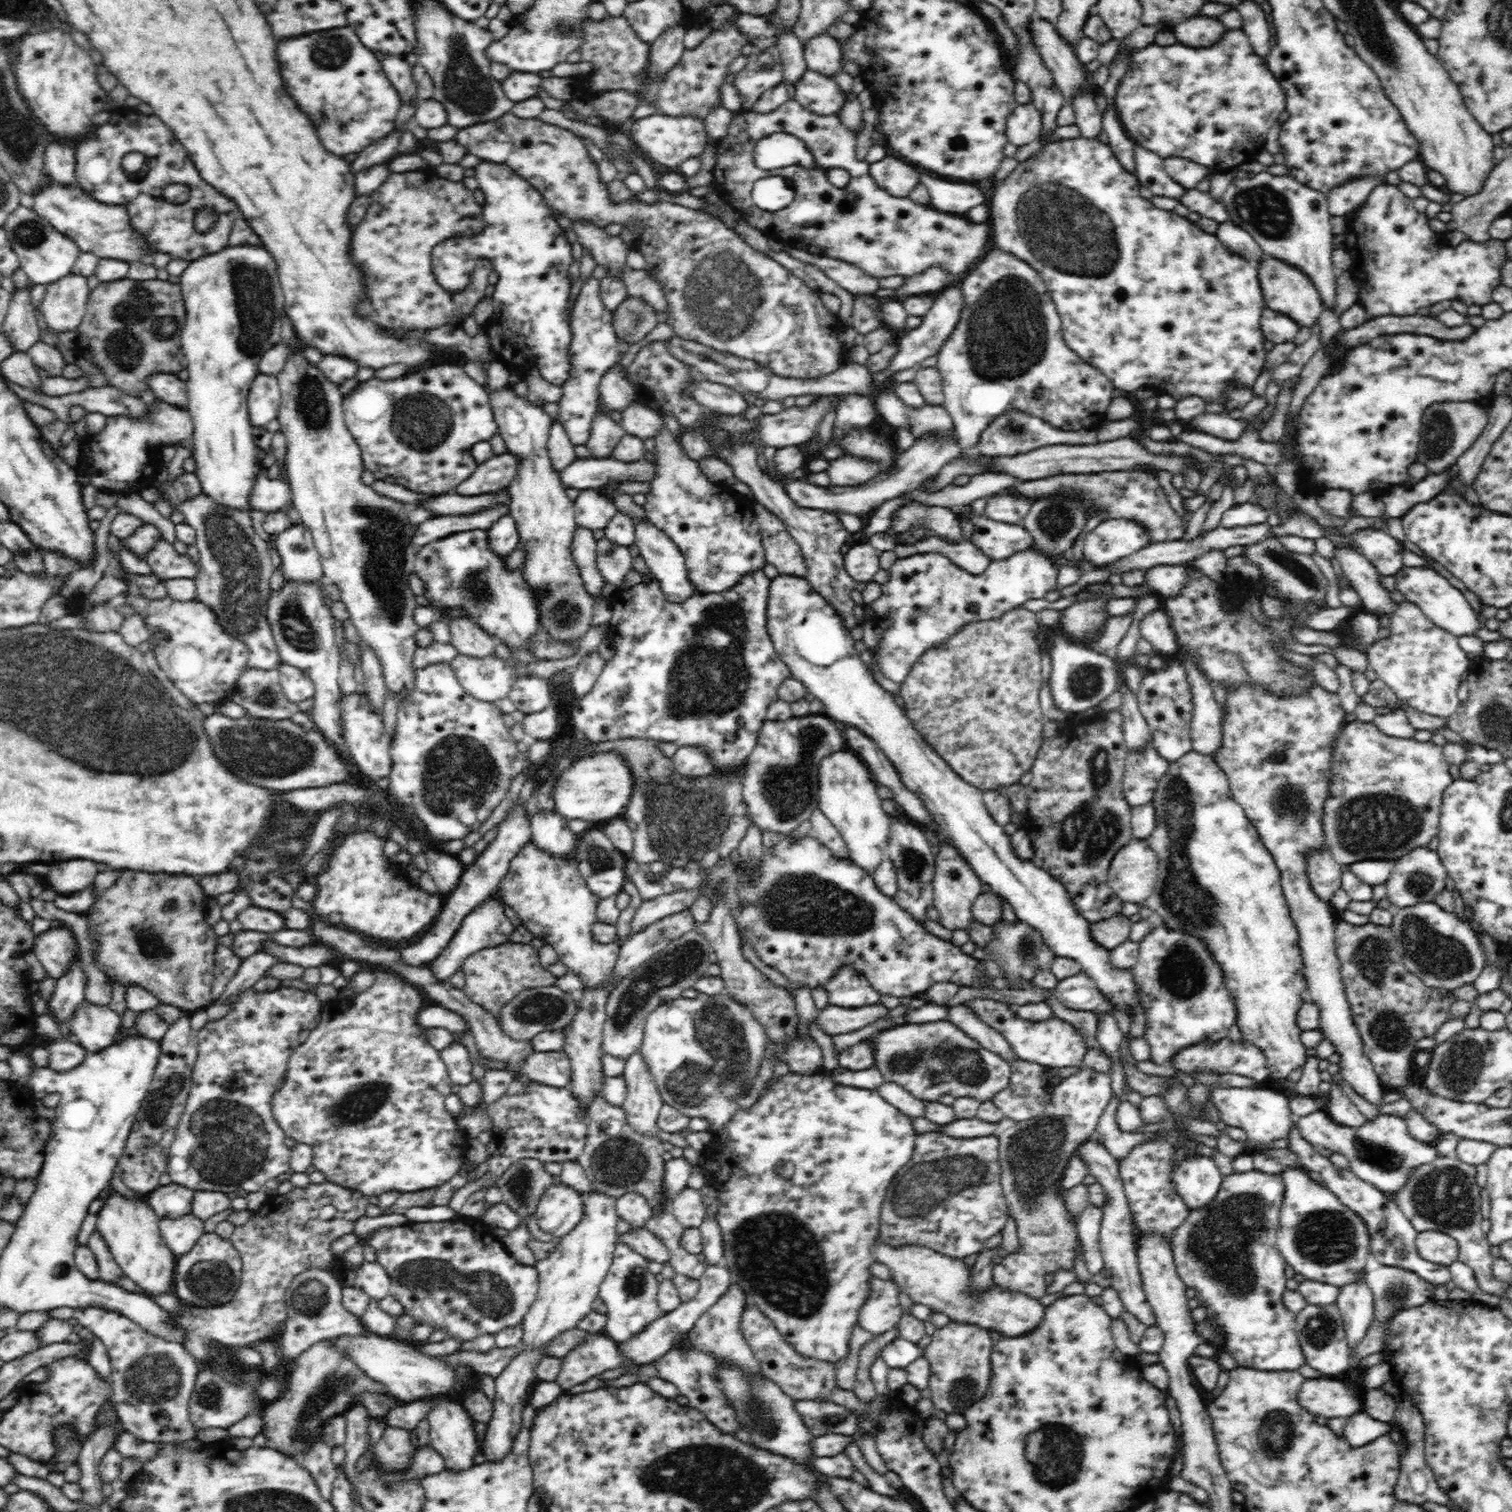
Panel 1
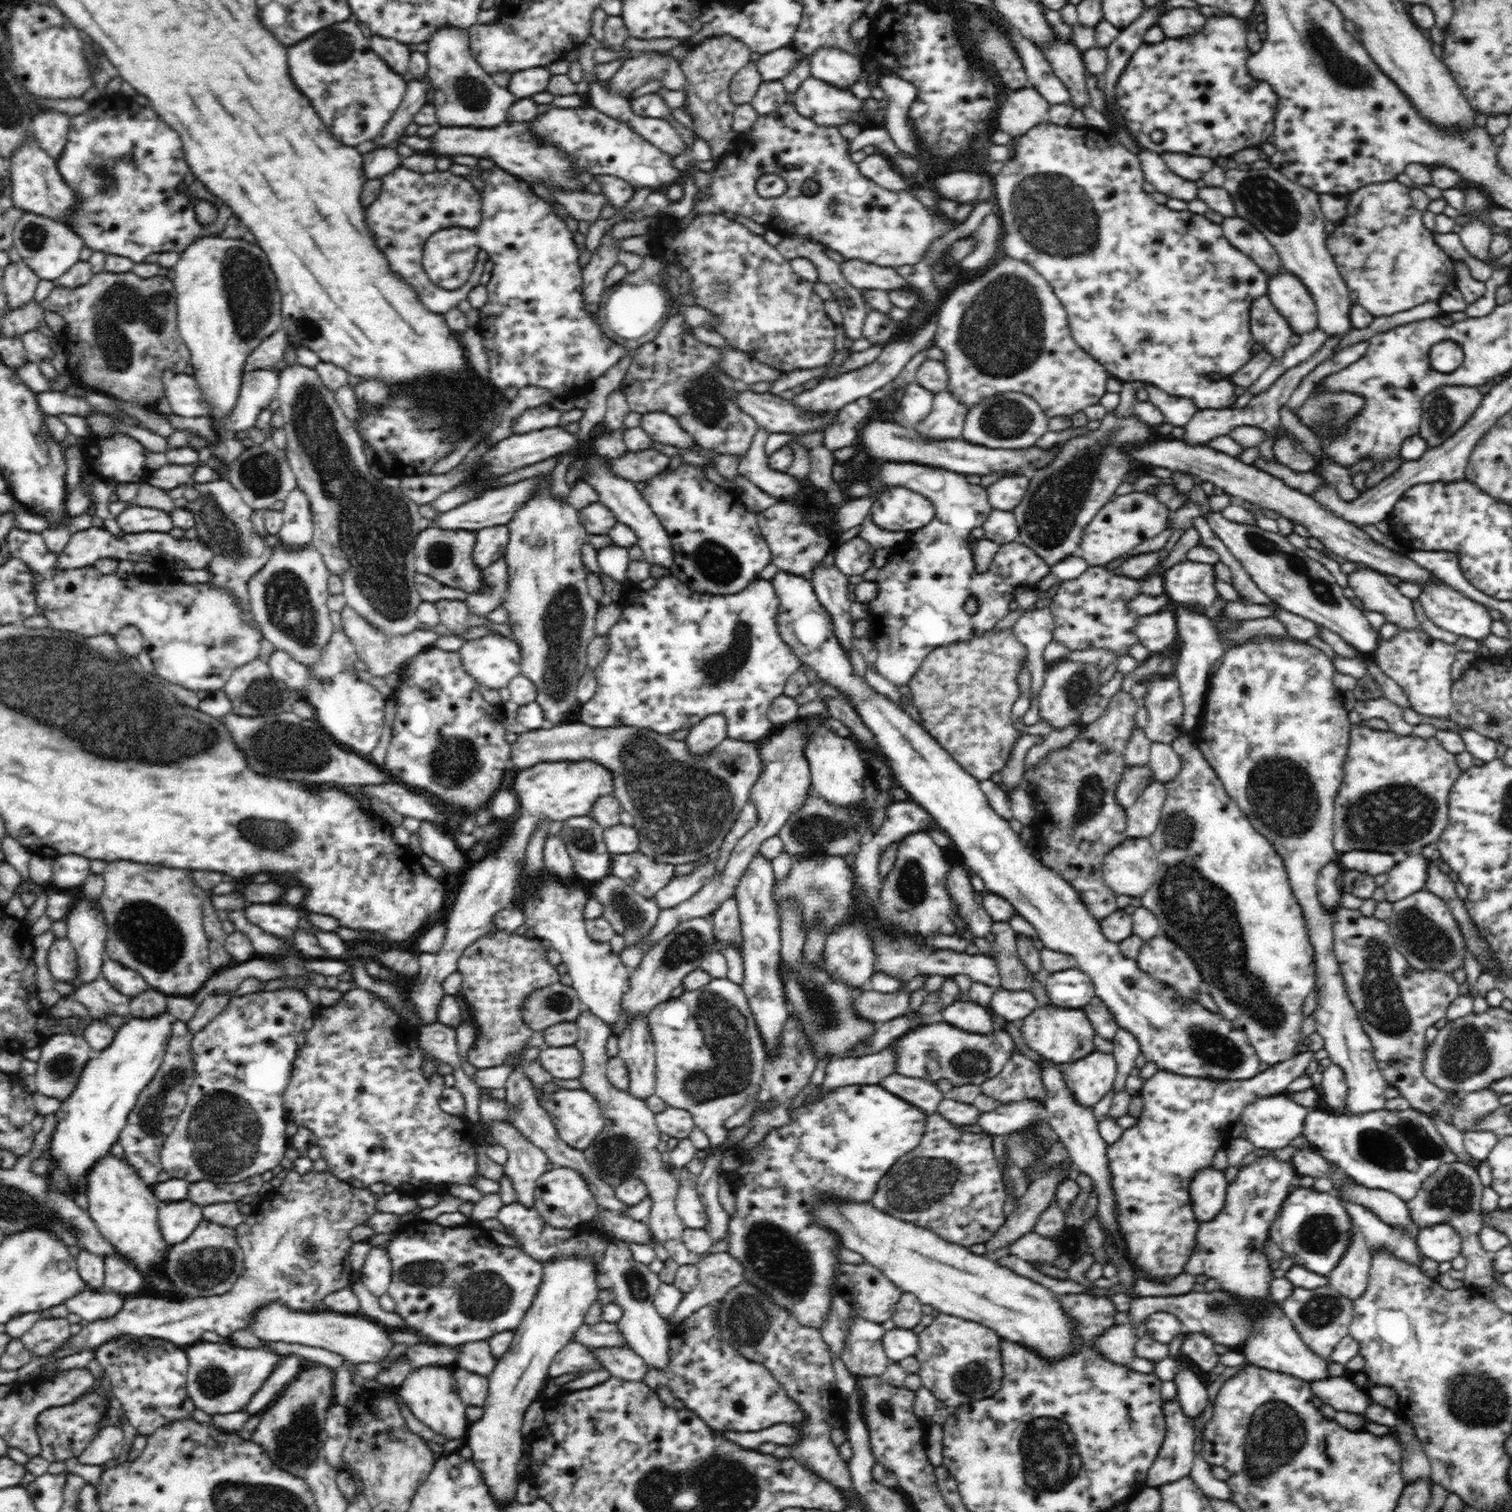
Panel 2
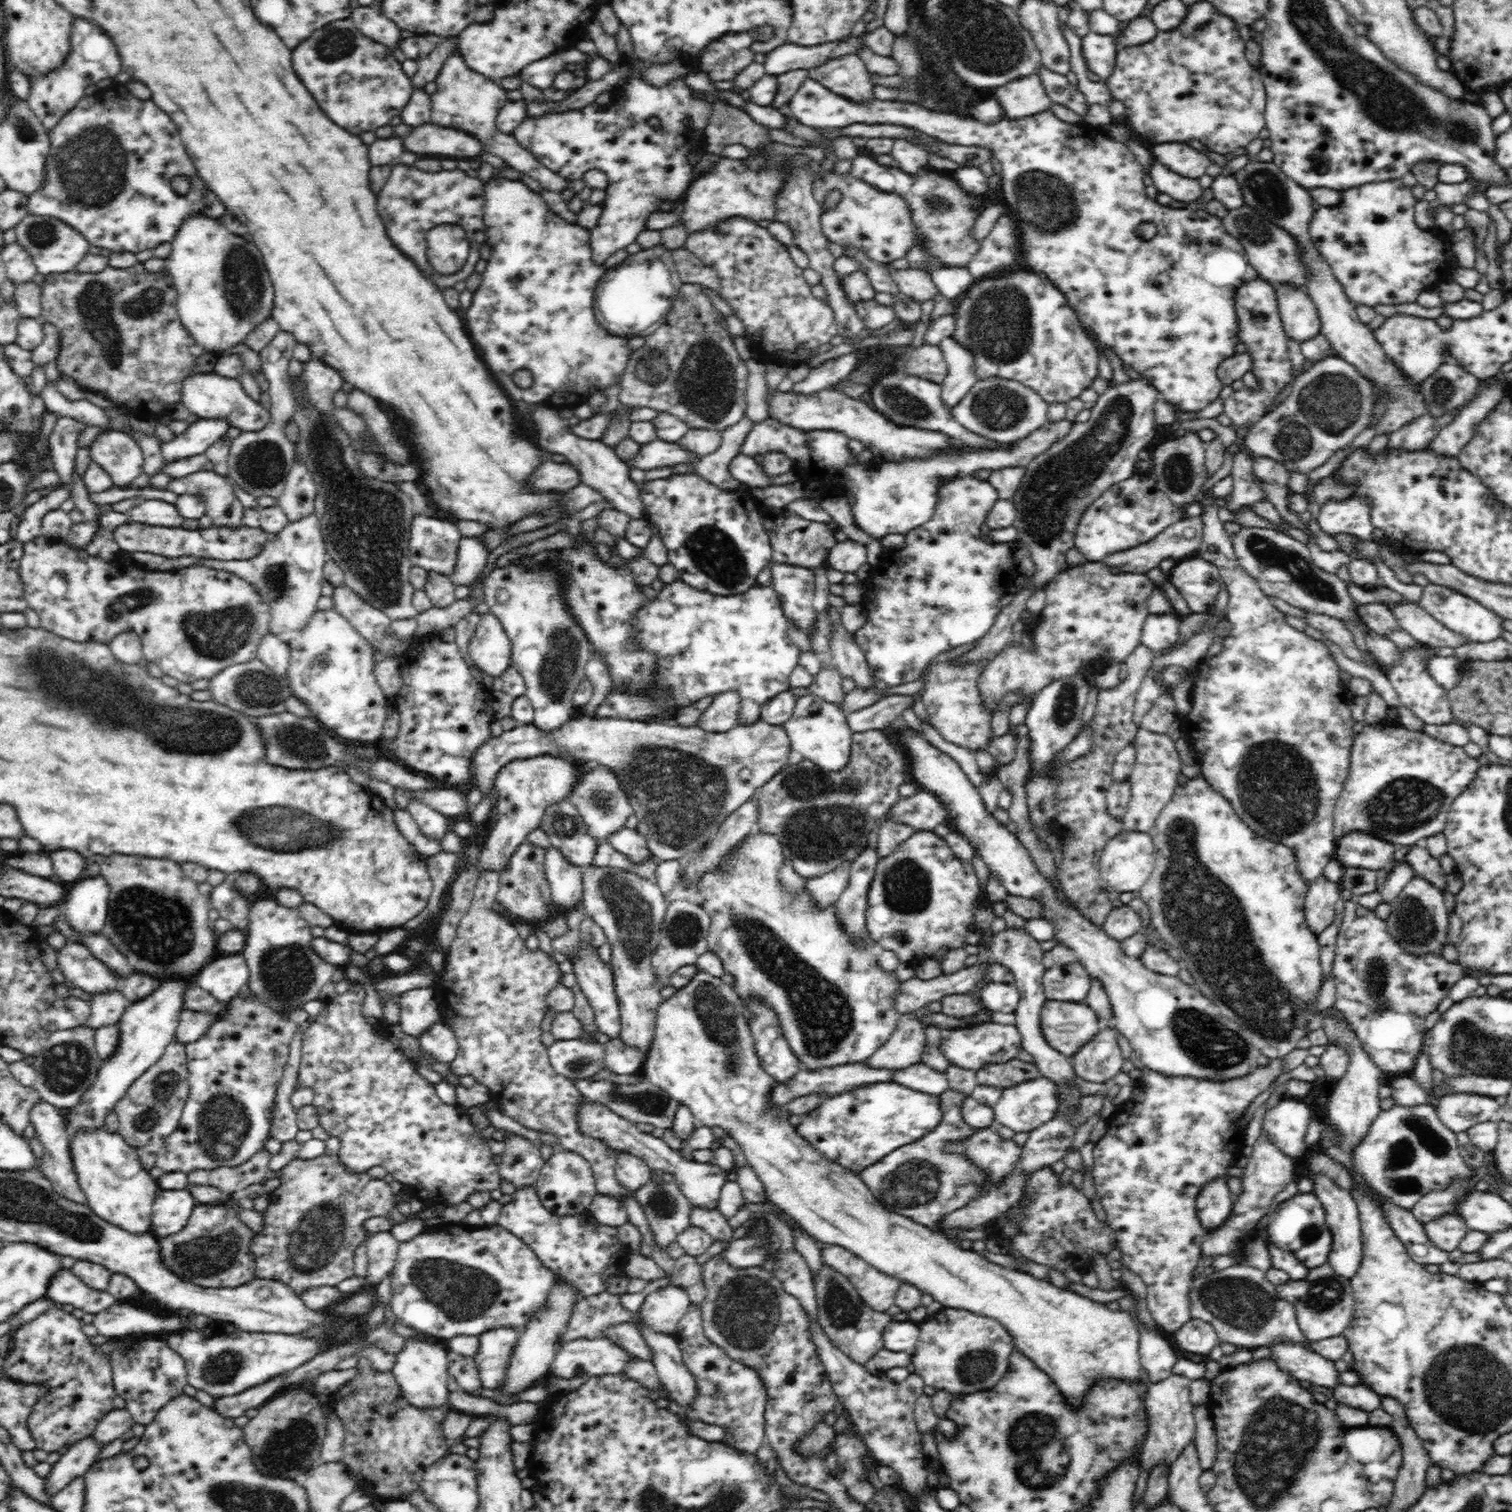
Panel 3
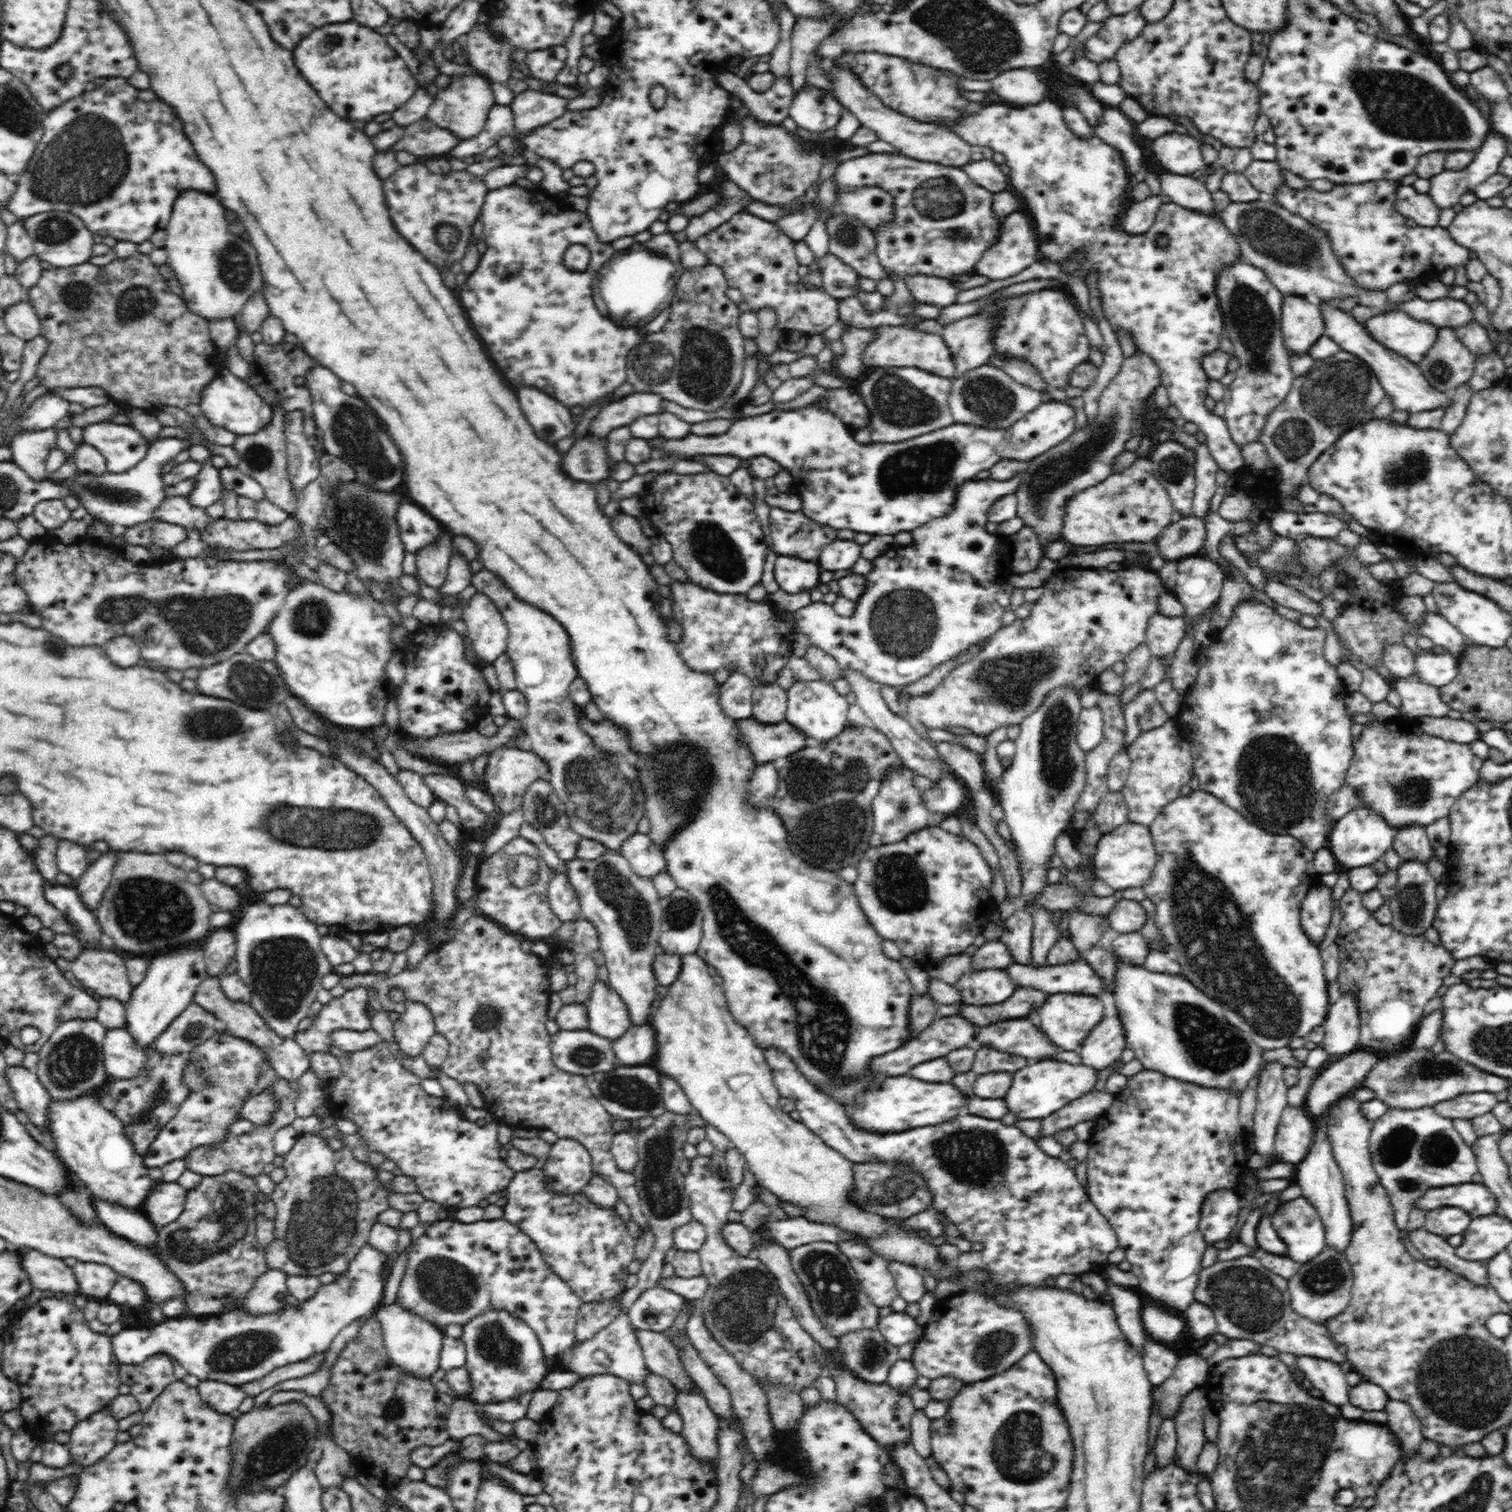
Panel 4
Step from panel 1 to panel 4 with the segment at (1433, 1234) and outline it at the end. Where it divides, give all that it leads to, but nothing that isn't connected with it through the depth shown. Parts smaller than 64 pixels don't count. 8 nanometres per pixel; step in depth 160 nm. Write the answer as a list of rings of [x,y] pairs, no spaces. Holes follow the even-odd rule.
[[[1446,1206],[1428,1211],[1423,1228],[1431,1234],[1448,1239],[1455,1235],[1462,1235],[1470,1226],[1471,1220],[1472,1217],[1464,1209]]]

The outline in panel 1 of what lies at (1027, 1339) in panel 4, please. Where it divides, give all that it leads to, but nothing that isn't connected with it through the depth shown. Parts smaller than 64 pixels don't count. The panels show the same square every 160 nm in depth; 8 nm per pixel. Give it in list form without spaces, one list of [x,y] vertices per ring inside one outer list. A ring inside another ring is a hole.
[[[951,1321],[936,1329],[922,1356],[930,1361],[930,1399],[937,1410],[946,1414],[963,1414],[985,1396],[992,1381],[991,1354],[995,1343],[989,1330],[970,1323]]]

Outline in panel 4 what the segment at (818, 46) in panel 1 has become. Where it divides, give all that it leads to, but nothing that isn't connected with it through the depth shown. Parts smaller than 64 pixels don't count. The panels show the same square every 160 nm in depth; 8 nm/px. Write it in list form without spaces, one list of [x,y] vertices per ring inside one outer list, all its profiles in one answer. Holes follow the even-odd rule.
[[[830,69],[829,74],[833,75],[833,95],[845,109],[856,116],[862,125],[874,130],[879,140],[889,142],[902,154],[916,160],[934,162],[944,166],[964,166],[970,163],[972,146],[968,146],[968,143],[958,138],[956,134],[940,128],[940,124],[920,122],[888,108],[877,94],[872,93],[862,84],[852,69]]]

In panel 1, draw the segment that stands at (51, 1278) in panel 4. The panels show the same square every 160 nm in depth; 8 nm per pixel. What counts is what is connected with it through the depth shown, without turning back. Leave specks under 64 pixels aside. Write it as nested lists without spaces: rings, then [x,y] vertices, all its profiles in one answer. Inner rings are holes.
[[[84,1307],[74,1310],[74,1319],[82,1327],[90,1328],[94,1336],[102,1340],[111,1362],[111,1396],[117,1416],[123,1424],[122,1429],[137,1435],[141,1440],[151,1443],[182,1442],[196,1439],[196,1429],[189,1417],[189,1400],[194,1390],[198,1361],[177,1342],[167,1342],[156,1334],[134,1323],[134,1320],[101,1307]]]

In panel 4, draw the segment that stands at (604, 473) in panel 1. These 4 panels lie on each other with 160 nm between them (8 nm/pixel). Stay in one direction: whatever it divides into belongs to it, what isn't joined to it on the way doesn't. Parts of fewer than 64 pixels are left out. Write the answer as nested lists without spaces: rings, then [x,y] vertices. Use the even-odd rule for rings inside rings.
[[[1051,400],[1044,402],[1044,404],[1039,404],[1030,410],[1028,414],[1024,414],[1022,418],[1018,419],[1018,422],[1014,422],[1012,426],[1007,428],[1001,427],[984,427],[984,426],[974,426],[969,423],[954,423],[952,426],[946,426],[938,428],[938,430],[932,430],[928,434],[918,435],[910,440],[904,440],[902,442],[896,442],[896,444],[868,444],[868,446],[862,446],[854,440],[850,428],[833,413],[824,412],[824,410],[818,410],[818,408],[812,408],[808,404],[808,408],[802,408],[802,410],[795,409],[794,412],[769,412],[762,414],[762,416],[751,416],[742,417],[732,422],[730,430],[724,432],[724,434],[718,434],[718,436],[696,436],[695,434],[689,434],[686,438],[682,440],[668,440],[660,436],[649,440],[649,447],[652,450],[652,457],[658,457],[661,454],[667,454],[671,456],[670,461],[678,461],[686,458],[696,458],[696,456],[726,456],[738,457],[741,460],[752,459],[754,457],[770,457],[772,460],[776,461],[784,470],[788,470],[794,478],[792,484],[802,484],[806,480],[806,488],[794,488],[794,494],[802,496],[802,510],[804,510],[804,515],[811,518],[812,521],[816,521],[820,525],[826,525],[834,530],[842,530],[842,528],[848,528],[848,530],[853,530],[854,532],[865,532],[866,534],[882,536],[882,535],[895,535],[898,532],[911,532],[915,528],[926,524],[928,521],[932,521],[935,518],[944,516],[949,513],[954,506],[954,494],[942,494],[942,486],[944,488],[958,488],[965,484],[966,480],[972,480],[978,472],[982,470],[990,470],[996,462],[1004,460],[1004,458],[1013,458],[1014,460],[1019,460],[1020,462],[1026,463],[1030,458],[1036,458],[1046,451],[1053,449],[1058,446],[1062,441],[1065,441],[1074,432],[1074,410],[1068,406],[1068,404],[1062,404],[1057,400]]]

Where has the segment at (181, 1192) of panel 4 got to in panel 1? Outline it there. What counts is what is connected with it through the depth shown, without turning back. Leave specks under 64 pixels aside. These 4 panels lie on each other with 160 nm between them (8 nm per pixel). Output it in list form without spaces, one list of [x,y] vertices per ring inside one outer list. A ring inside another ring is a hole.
[[[193,1213],[180,1219],[160,1219],[159,1230],[165,1246],[176,1258],[190,1252],[196,1242],[205,1234],[203,1222],[194,1217]]]

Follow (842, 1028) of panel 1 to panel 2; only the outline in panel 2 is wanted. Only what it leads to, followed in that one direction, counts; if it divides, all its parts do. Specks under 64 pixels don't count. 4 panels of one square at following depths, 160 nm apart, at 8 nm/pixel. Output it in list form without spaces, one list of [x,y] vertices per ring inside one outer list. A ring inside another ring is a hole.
[[[904,988],[893,993],[862,991],[856,998],[853,1010],[870,1022],[886,1022],[910,1011],[909,998],[910,994]]]

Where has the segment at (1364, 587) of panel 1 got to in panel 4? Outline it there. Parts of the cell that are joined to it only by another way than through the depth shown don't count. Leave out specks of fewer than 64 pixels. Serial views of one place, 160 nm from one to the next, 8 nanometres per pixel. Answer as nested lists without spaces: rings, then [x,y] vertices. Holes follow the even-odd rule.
[[[1426,610],[1422,614],[1422,625],[1417,629],[1421,636],[1430,638],[1435,646],[1446,648],[1450,654],[1456,655],[1458,658],[1462,656],[1466,638],[1442,615]]]

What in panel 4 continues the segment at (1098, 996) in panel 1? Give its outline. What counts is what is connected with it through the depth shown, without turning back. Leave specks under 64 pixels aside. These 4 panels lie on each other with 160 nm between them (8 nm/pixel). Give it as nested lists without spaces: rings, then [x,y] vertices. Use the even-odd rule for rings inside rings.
[[[1078,960],[1063,965],[1044,965],[1041,969],[1013,962],[1005,970],[1017,986],[1029,986],[1042,990],[1048,995],[1061,992],[1062,994],[1088,994],[1097,997],[1112,991],[1112,987],[1103,986],[1102,979],[1092,969],[1092,966]]]

